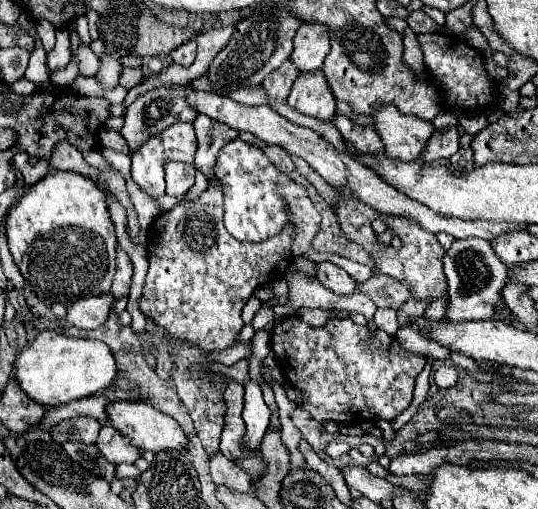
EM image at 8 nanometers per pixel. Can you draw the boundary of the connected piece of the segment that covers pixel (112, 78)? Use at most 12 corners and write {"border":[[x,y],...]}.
{"border":[[108,54],[100,58],[96,78],[104,88],[118,84],[122,64]]}

